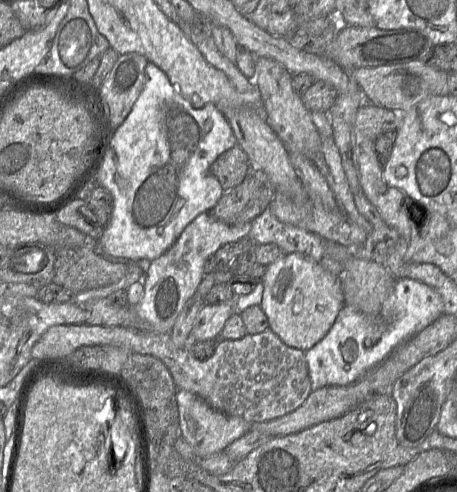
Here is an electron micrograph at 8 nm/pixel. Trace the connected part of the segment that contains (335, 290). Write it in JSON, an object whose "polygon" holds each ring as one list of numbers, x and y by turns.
{"polygon":[[285,253,268,265,264,279,260,307,269,321,269,329,282,341,306,351,329,332,344,306,341,279,326,270,311,257,298,253]]}

